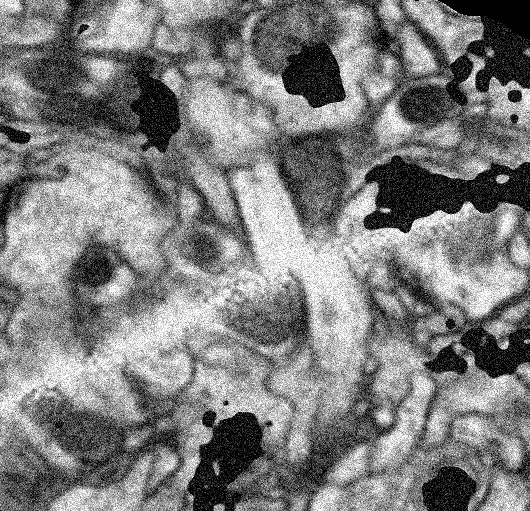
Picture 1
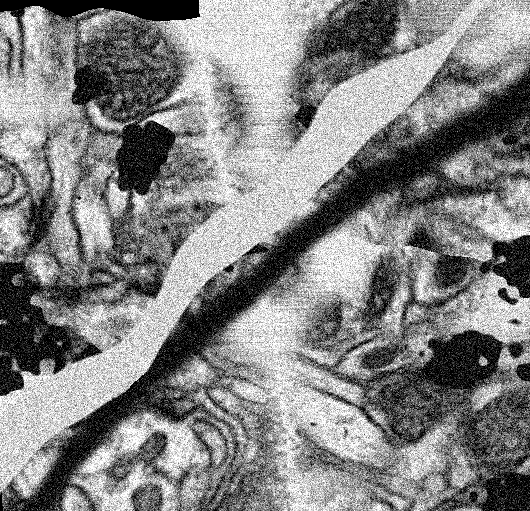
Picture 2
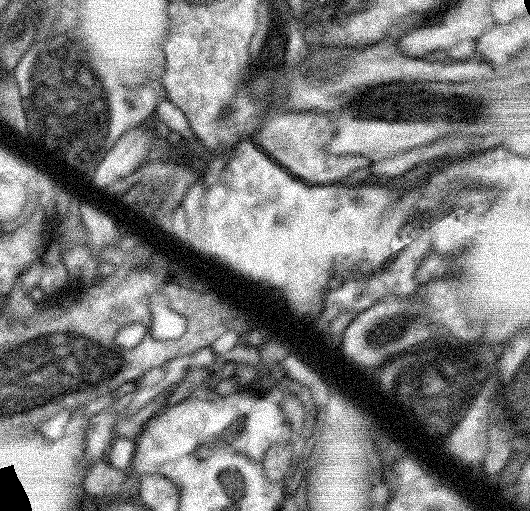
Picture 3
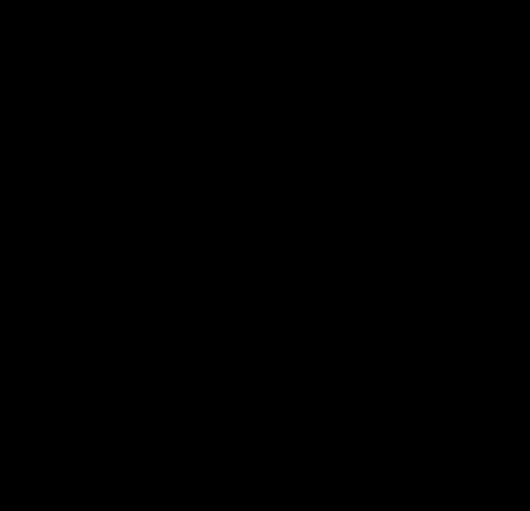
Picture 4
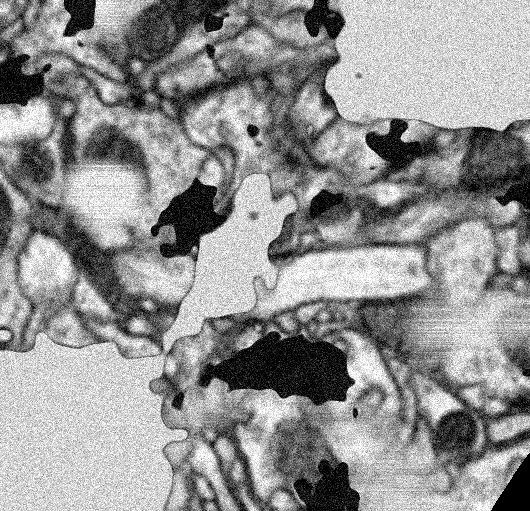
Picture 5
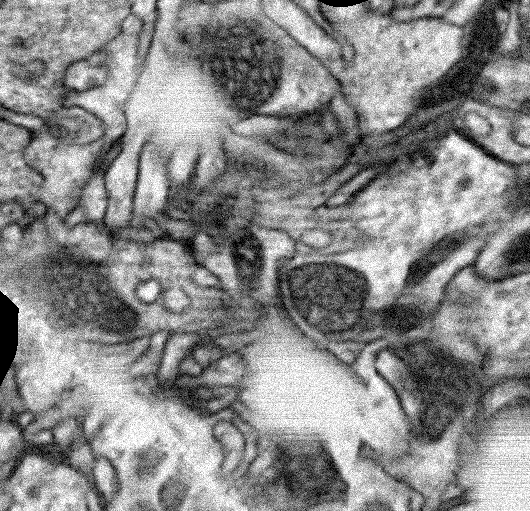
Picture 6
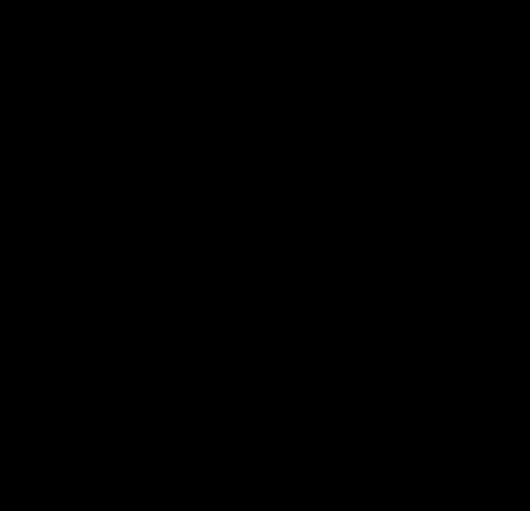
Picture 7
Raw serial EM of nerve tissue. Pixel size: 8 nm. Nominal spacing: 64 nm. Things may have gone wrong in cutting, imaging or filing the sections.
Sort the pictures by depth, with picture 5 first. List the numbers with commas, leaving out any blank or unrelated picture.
5, 1, 6, 2, 3

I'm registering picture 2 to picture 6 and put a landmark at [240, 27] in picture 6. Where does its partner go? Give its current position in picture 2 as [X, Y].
[121, 39]

